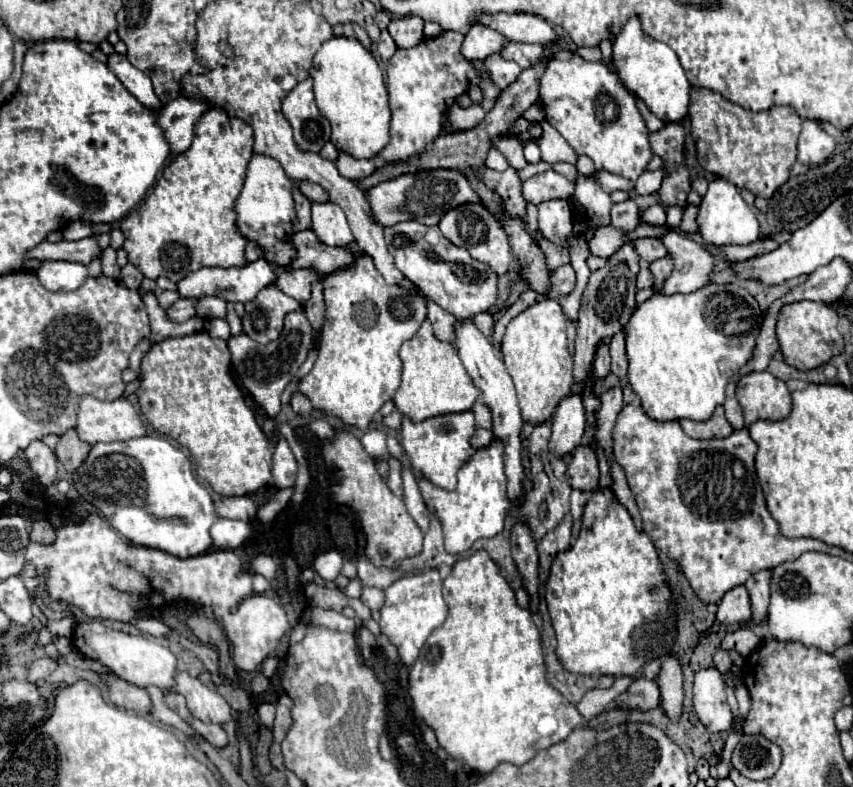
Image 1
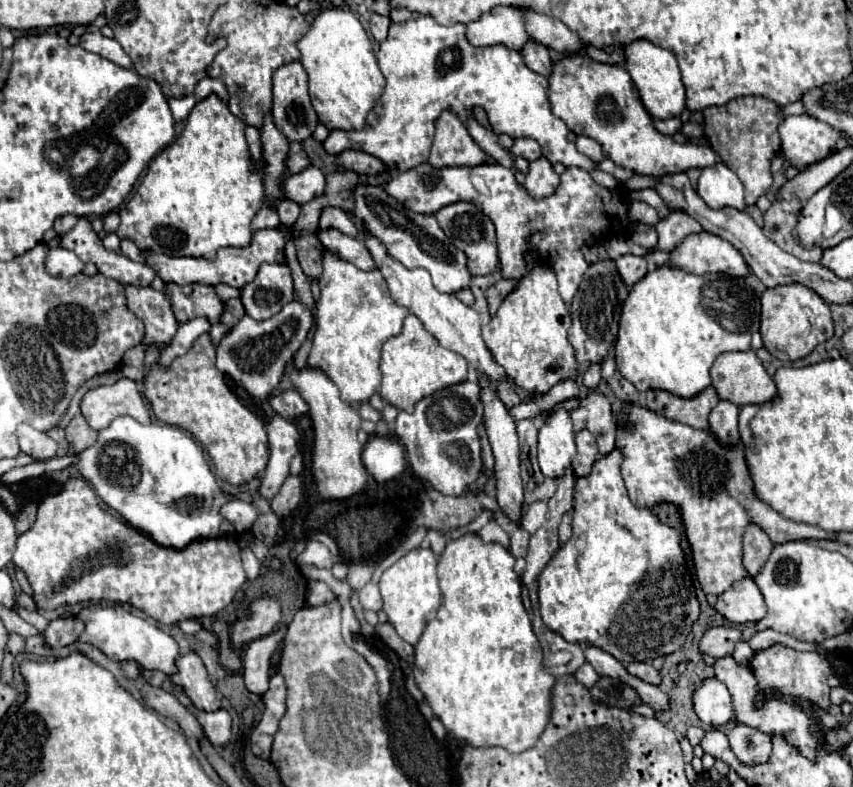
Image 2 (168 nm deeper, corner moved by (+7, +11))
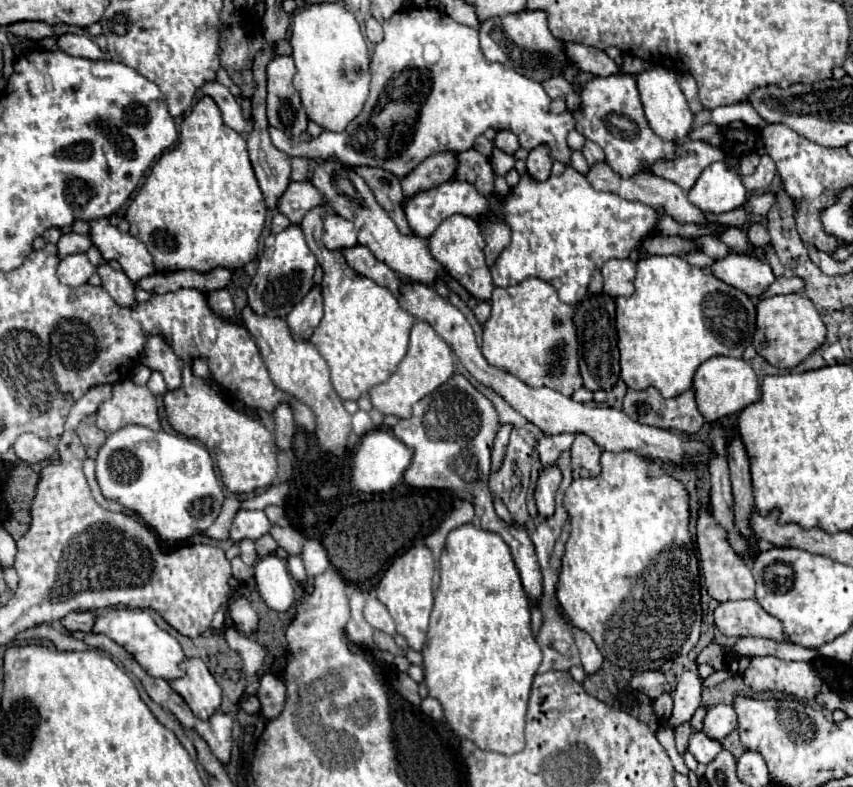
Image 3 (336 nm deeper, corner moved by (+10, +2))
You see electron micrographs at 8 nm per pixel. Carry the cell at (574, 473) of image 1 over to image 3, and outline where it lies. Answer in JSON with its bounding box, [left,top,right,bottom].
[572,434,602,478]

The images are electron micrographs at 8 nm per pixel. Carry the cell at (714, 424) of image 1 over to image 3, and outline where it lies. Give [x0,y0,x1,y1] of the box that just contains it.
[622,388,704,434]

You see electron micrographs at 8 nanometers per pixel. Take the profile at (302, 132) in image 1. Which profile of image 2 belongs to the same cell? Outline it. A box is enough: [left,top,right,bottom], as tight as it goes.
[271,61,317,141]

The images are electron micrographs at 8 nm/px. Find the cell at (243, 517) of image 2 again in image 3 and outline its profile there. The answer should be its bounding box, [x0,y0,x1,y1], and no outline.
[230,510,270,542]

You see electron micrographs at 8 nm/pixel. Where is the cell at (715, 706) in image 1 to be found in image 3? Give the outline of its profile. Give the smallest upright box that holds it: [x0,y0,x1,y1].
[704,704,736,740]

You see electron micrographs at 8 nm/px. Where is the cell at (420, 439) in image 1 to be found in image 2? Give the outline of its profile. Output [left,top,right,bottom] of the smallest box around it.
[395,379,483,497]

